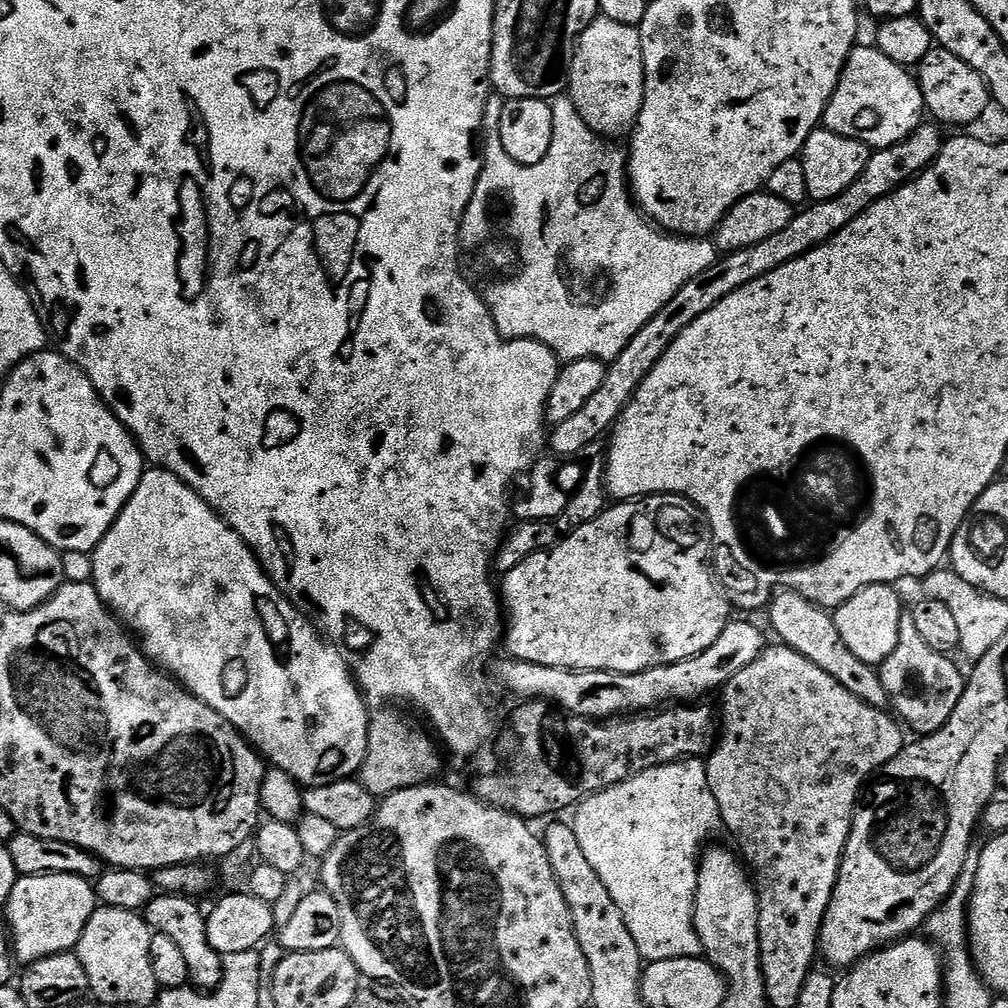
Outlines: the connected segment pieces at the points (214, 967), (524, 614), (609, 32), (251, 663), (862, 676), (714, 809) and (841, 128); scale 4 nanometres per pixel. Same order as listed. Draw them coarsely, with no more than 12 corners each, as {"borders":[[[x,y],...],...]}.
{"borders":[[[157,894],[142,910],[153,933],[182,949],[197,989],[222,982],[224,957],[206,938],[205,909]],[[684,496],[503,573],[507,655],[641,672],[730,619]],[[597,15],[566,88],[592,132],[616,138],[644,105],[639,29]],[[173,472],[91,583],[305,789],[364,767],[343,655]],[[800,592],[766,605],[777,641],[854,698],[889,707],[877,665],[842,642],[836,617]],[[707,763],[654,766],[571,821],[641,961],[700,956]],[[853,48],[823,127],[870,150],[926,116],[919,79]]]}

